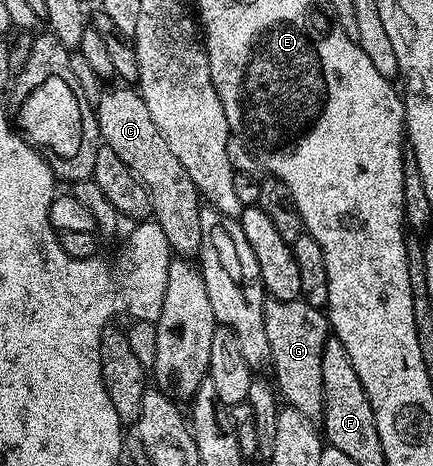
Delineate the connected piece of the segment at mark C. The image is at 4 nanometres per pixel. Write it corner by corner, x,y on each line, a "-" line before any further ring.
128,85
116,86
120,87
104,89
94,107
103,146
114,149
118,158
139,177
142,185
146,185
154,222
162,225
162,233
166,233
166,241
173,252
180,257
199,256
202,196
194,181
190,181
190,173
182,169
182,161
178,161
170,145
166,145
166,137
162,137
158,125
154,125
154,117
150,117
150,109
146,109
146,101
142,101
139,90
132,88
131,91

